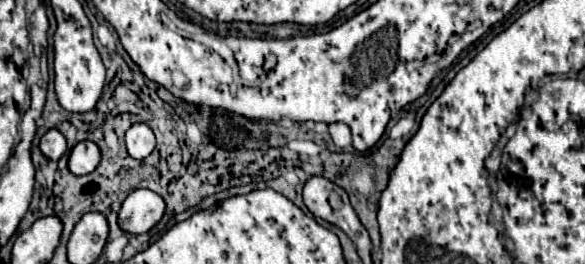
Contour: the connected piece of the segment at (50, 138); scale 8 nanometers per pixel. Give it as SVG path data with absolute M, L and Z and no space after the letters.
M49 129L49 131L41 137L39 149L41 149L41 153L43 153L47 159L57 161L57 159L67 151L67 143L65 143L65 137L63 137L57 129Z

